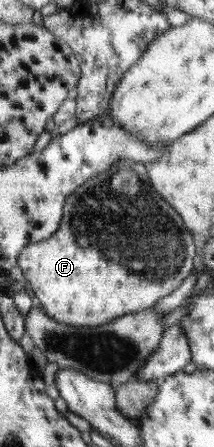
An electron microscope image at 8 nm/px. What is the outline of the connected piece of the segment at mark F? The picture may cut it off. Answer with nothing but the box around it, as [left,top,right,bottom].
[18,158,196,327]

